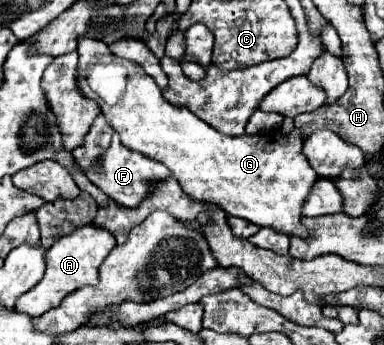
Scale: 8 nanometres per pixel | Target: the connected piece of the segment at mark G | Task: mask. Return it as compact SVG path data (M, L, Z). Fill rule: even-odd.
M81 37L77 45L79 53L79 89L95 99L105 115L107 123L121 135L121 143L131 149L139 151L155 161L161 161L165 167L171 169L173 177L179 181L183 191L193 197L195 201L207 201L219 205L227 215L247 219L259 227L271 227L287 235L297 235L307 239L307 229L301 223L303 217L303 201L311 193L313 185L317 183L317 173L309 165L307 157L301 153L303 135L301 129L293 129L287 135L281 133L257 133L257 135L239 135L229 137L201 121L185 107L171 105L163 95L159 85L153 77L143 73L141 65L133 61L115 57L103 41L95 41L91 37Z

